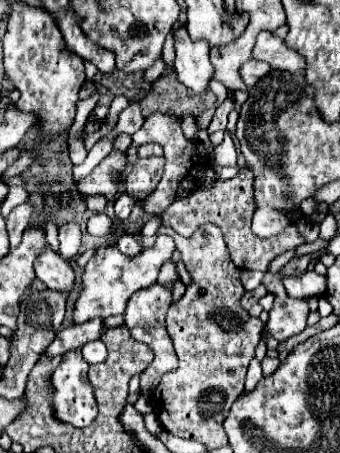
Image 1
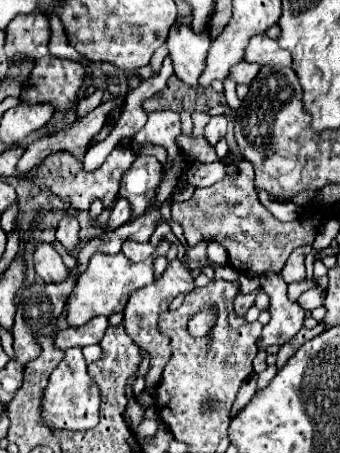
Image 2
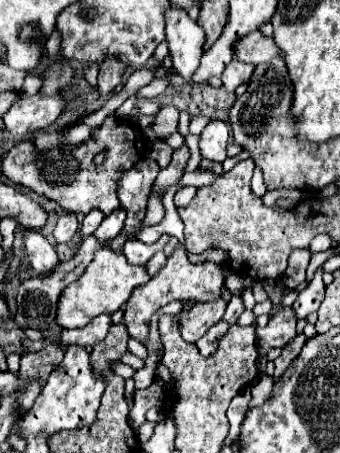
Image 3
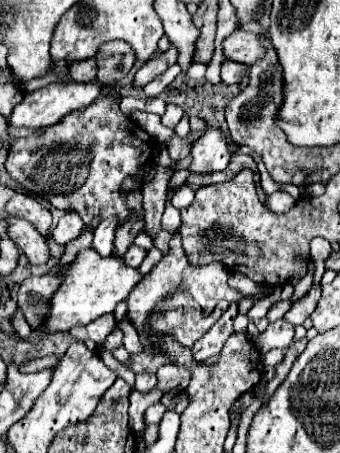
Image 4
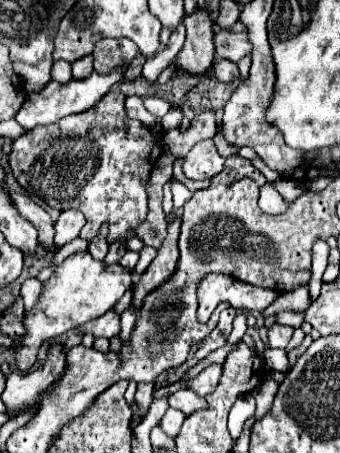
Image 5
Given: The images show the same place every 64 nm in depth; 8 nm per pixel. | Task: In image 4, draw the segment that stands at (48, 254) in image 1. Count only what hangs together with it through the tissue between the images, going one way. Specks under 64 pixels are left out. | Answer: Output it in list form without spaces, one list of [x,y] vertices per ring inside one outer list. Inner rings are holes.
[[[8,218],[8,236],[12,238],[12,242],[28,256],[28,260],[32,264],[46,264],[48,262],[48,246],[46,240],[42,238],[40,232],[36,232],[36,228],[20,218]]]

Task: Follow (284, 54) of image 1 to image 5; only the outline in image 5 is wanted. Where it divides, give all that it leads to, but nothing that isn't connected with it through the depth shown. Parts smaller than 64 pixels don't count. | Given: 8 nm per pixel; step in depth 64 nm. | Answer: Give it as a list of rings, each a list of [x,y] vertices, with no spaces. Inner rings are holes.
[[[216,32],[214,34],[216,58],[226,58],[230,62],[240,62],[246,54],[252,52],[252,44],[246,32]]]

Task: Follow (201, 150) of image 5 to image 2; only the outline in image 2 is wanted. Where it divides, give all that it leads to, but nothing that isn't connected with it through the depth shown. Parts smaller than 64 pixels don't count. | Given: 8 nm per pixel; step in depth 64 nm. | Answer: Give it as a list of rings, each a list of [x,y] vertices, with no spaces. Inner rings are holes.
[[[224,114],[210,118],[210,122],[204,128],[204,138],[210,146],[216,146],[226,136],[226,124],[228,124],[228,120],[226,120]]]

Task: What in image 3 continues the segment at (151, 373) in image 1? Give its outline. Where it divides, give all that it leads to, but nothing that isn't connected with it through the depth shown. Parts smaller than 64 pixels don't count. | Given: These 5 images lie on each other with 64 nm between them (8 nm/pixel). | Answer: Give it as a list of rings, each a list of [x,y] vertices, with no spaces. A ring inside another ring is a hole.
[[[178,244],[172,256],[166,258],[166,264],[160,268],[160,272],[152,276],[148,284],[132,292],[130,300],[124,306],[124,326],[132,338],[144,342],[148,336],[148,322],[152,314],[158,312],[158,308],[166,306],[172,300],[180,300],[182,296],[198,296],[200,302],[214,302],[214,300],[220,300],[222,290],[224,290],[224,264],[218,264],[218,262],[192,264],[186,256],[184,244]]]

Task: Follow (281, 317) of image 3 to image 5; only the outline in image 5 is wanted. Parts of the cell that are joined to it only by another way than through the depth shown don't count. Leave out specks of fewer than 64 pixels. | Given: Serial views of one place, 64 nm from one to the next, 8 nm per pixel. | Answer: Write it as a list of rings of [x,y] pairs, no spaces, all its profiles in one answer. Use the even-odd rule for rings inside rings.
[[[274,324],[274,326],[268,330],[270,348],[286,348],[286,344],[288,344],[290,338],[292,338],[292,332],[294,332],[294,328],[290,328],[290,326]]]

